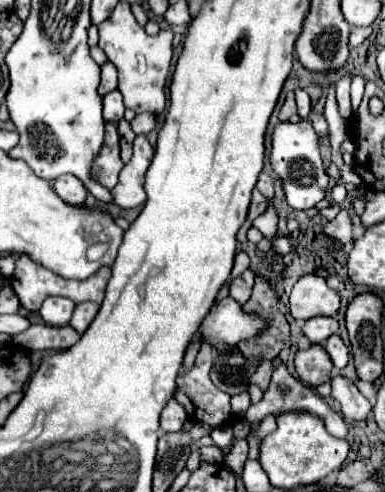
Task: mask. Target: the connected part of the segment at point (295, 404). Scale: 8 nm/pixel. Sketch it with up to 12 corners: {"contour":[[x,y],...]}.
{"contour":[[272,373],[264,399],[250,405],[252,425],[266,415],[308,411],[326,423],[334,437],[346,439],[342,415],[318,393],[288,373]]}

